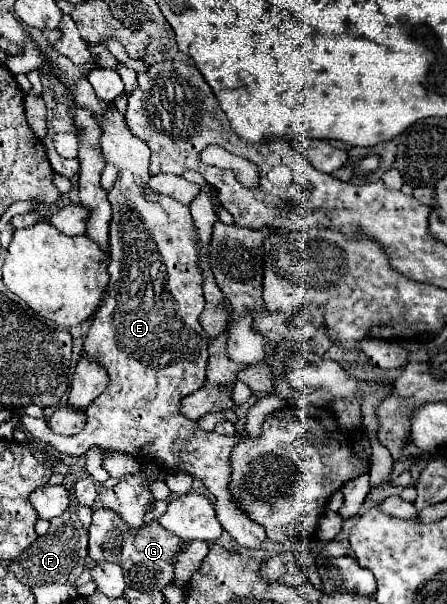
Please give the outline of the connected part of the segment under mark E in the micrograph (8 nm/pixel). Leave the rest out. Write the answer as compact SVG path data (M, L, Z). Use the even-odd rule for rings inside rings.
M111 106L103 116L97 116L103 126L101 150L109 164L119 168L117 188L111 188L107 194L111 202L111 222L109 222L109 274L111 282L107 288L107 298L95 312L91 330L83 342L83 350L87 350L89 358L95 358L101 366L105 366L109 374L107 388L95 398L95 402L87 408L87 426L75 436L61 436L51 432L47 444L67 456L81 456L91 448L107 448L113 452L129 454L137 458L141 464L145 460L165 466L167 470L181 470L191 476L197 476L205 488L217 498L215 510L217 520L223 530L231 534L231 538L243 548L259 548L265 540L265 528L253 522L245 510L235 502L229 492L231 466L229 454L231 448L243 440L241 436L221 436L217 432L205 432L197 426L195 420L185 418L179 412L179 404L185 396L193 394L205 384L205 368L209 360L209 336L199 324L199 314L203 312L203 270L199 266L199 236L189 214L189 206L157 194L149 188L149 150L139 140L133 138L131 130L127 130L125 116Z

